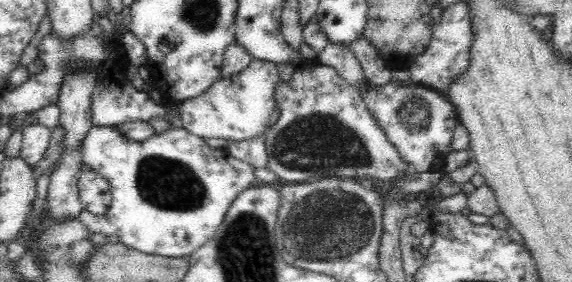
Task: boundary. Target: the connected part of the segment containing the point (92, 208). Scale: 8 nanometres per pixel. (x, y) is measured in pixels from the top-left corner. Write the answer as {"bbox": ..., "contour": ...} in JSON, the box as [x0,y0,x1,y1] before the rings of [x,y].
{"bbox":[77,161,112,219],"contour":[[[83,161],[80,162],[77,191],[83,210],[91,217],[101,219],[108,212],[112,200],[110,183]]]}

